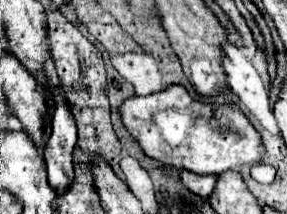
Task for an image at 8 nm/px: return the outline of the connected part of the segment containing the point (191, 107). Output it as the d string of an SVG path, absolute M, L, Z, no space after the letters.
M169 85L145 97L129 97L119 107L119 113L125 129L147 157L177 169L221 175L241 165L255 165L263 155L261 137L239 107L195 101L183 85Z

